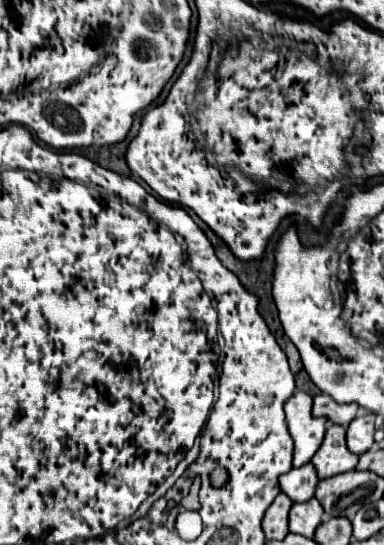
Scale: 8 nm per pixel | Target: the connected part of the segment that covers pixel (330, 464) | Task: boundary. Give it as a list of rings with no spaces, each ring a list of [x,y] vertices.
[[[331,423],[327,427],[325,439],[323,439],[317,455],[311,459],[313,465],[317,465],[319,479],[325,479],[325,477],[331,477],[331,475],[339,475],[339,473],[345,473],[345,471],[357,467],[359,455],[353,455],[347,449],[345,431],[347,431],[345,427],[335,425],[335,423]]]

